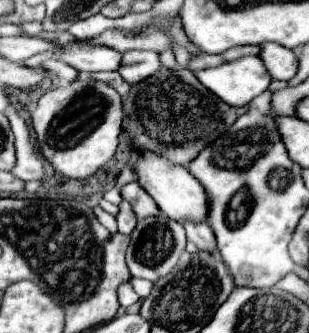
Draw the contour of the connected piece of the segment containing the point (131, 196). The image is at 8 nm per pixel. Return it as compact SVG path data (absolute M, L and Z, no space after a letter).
M131 182L131 184L125 184L121 188L121 196L133 206L135 214L139 218L145 218L145 216L155 216L159 212L155 200L137 184L137 182Z

